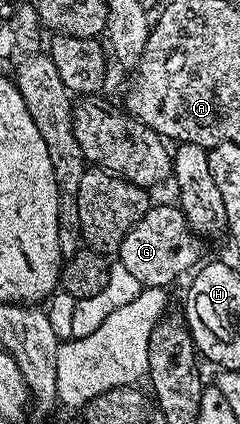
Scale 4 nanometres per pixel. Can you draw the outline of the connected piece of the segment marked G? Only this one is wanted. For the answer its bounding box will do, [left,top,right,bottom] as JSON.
[116,202,203,288]

